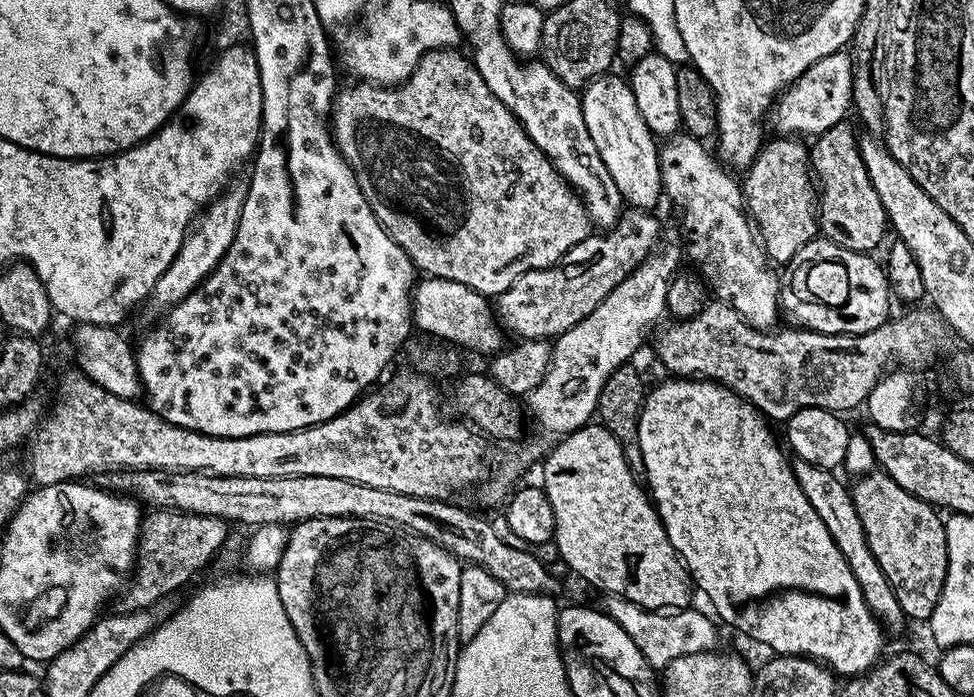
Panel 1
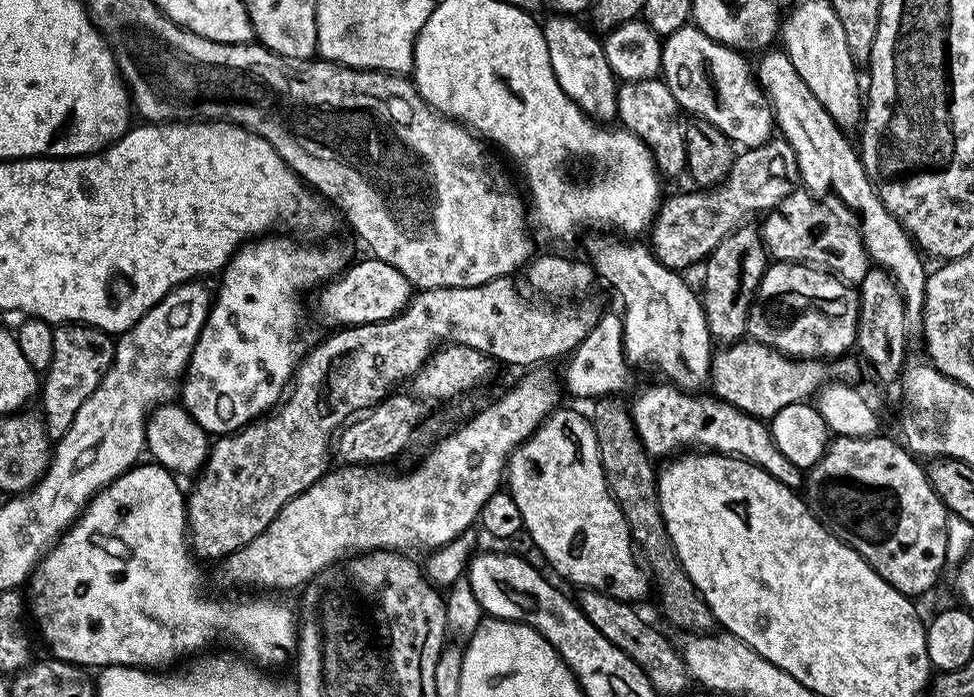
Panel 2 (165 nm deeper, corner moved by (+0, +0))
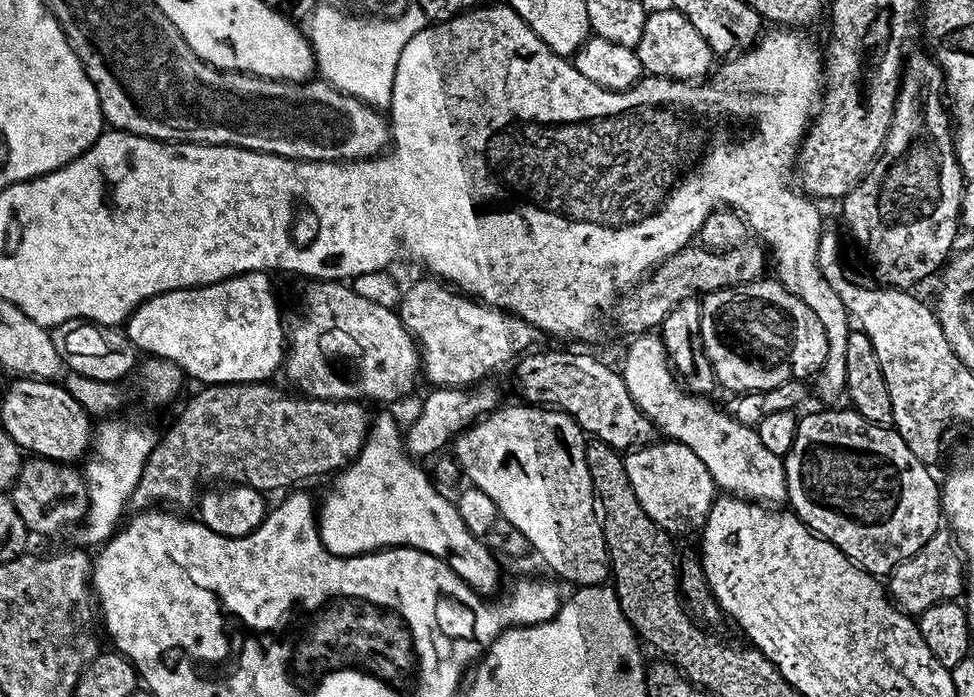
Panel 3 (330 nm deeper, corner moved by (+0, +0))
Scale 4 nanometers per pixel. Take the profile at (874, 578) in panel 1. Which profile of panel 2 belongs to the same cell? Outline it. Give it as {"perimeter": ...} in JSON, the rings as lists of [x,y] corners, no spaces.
{"perimeter":[[[671,382],[660,383],[664,384],[652,384],[630,400],[636,433],[649,456],[672,458],[685,450],[719,452],[722,456],[749,460],[787,488],[799,489],[803,485],[805,473],[782,454],[772,437],[771,427],[761,417],[746,414],[715,394],[700,396],[704,394],[678,388]]]}

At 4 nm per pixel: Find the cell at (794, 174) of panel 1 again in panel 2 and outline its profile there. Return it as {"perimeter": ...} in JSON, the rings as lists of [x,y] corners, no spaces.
{"perimeter":[[[741,226],[731,232],[711,252],[703,265],[702,303],[708,329],[716,342],[735,342],[747,333],[748,309],[752,307],[756,291],[760,289],[760,280],[770,263],[770,257],[762,243],[761,229],[748,227]]]}

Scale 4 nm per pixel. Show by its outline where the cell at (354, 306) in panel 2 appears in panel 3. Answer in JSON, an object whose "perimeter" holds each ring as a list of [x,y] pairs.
{"perimeter":[[[247,272],[246,274],[242,274],[241,276],[232,276],[228,280],[223,280],[222,282],[218,282],[217,284],[203,284],[201,288],[179,288],[178,290],[170,290],[169,292],[163,292],[162,294],[158,294],[154,298],[150,298],[147,300],[145,304],[140,304],[137,307],[131,316],[128,317],[126,321],[126,335],[129,342],[134,345],[137,350],[141,353],[147,354],[149,357],[158,359],[158,360],[169,360],[170,362],[174,362],[178,367],[180,367],[181,372],[184,373],[185,377],[189,381],[197,380],[197,385],[207,386],[210,384],[259,384],[261,382],[271,381],[273,378],[272,375],[277,371],[278,373],[281,371],[282,365],[286,359],[286,328],[284,332],[284,320],[280,317],[280,304],[276,301],[276,292],[272,289],[272,280],[273,277],[269,275],[267,272]]]}

